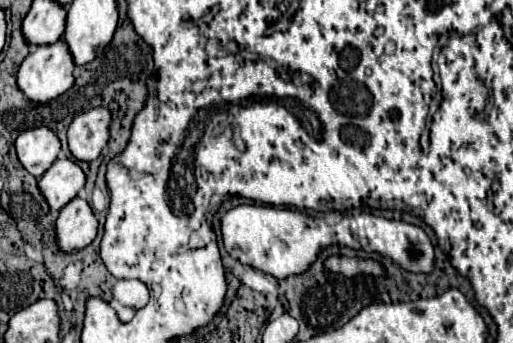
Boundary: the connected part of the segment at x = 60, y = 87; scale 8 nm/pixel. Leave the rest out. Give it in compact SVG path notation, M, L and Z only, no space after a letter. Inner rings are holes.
M61 38L55 44L43 44L43 46L33 48L33 52L21 62L21 68L17 74L17 84L29 100L47 102L47 100L61 96L75 84L75 74L73 74L75 68L77 68L77 64L73 60L73 54L71 54L67 42Z

